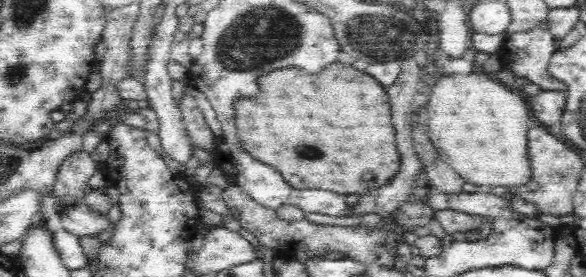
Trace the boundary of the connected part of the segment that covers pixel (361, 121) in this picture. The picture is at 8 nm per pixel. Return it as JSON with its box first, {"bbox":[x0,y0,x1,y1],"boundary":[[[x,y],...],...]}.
{"bbox":[233,62,401,196],"boundary":[[[337,62],[313,76],[297,68],[275,70],[273,74],[261,76],[259,86],[259,94],[243,96],[233,102],[237,136],[251,158],[279,170],[281,178],[289,186],[311,192],[365,196],[391,182],[391,178],[399,172],[401,162],[395,146],[389,94],[385,94],[387,90],[383,90],[377,80],[361,72],[357,66]]]}

